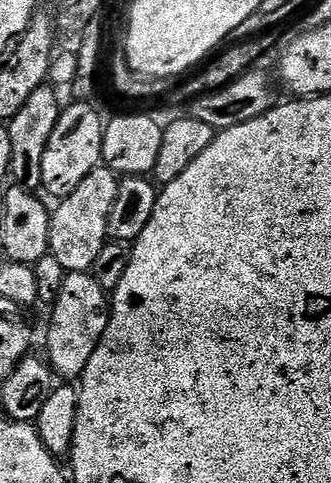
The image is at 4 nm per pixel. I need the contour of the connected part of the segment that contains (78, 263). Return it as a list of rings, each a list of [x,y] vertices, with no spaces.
[[[102,164],[93,168],[77,188],[67,198],[58,199],[57,205],[51,210],[51,227],[49,228],[50,253],[57,256],[61,268],[72,274],[90,271],[92,264],[101,253],[101,248],[109,240],[109,212],[113,212],[113,200],[117,200],[117,188],[120,175]]]

